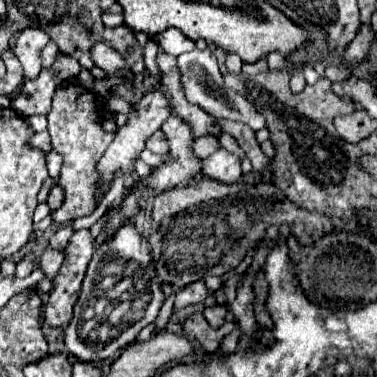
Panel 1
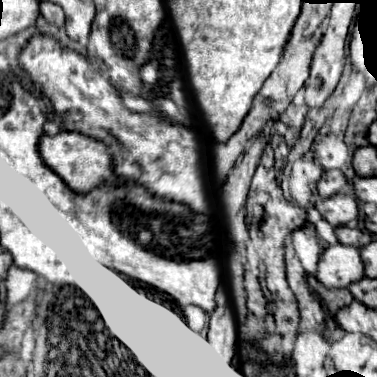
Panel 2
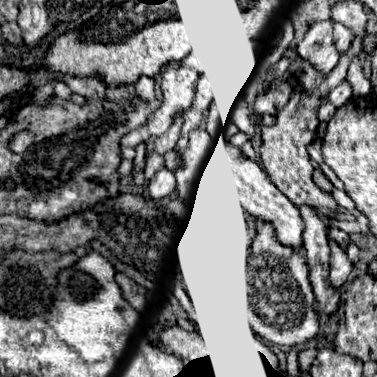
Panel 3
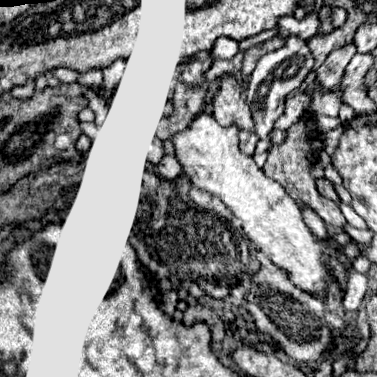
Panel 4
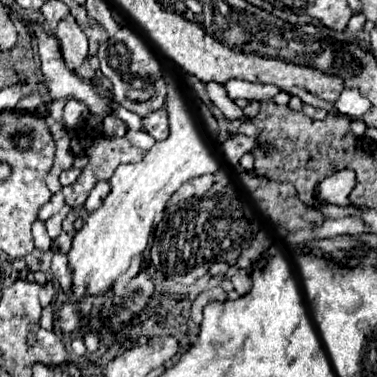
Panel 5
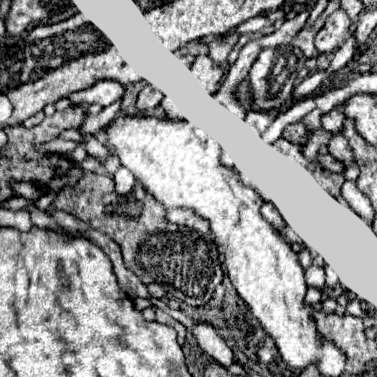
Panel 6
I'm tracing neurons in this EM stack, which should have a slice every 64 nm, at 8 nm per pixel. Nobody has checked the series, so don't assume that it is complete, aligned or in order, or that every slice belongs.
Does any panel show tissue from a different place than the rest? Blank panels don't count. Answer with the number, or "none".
2

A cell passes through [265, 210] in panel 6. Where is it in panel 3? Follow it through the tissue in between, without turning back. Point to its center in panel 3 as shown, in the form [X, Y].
[315, 239]

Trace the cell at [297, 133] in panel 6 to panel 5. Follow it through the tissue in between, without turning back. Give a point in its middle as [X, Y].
[112, 128]

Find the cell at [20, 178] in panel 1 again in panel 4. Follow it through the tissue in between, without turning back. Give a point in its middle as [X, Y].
[373, 154]

